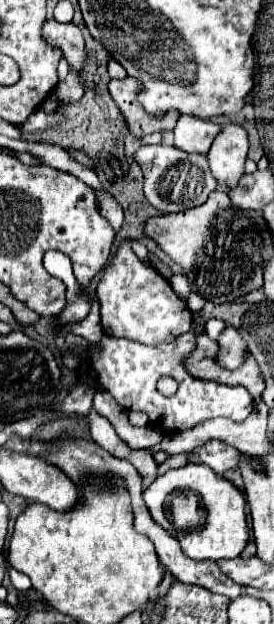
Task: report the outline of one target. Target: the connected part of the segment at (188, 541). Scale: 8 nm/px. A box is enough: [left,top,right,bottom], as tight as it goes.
[144,463,250,559]

